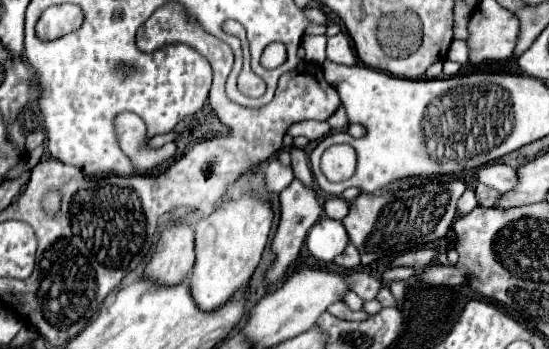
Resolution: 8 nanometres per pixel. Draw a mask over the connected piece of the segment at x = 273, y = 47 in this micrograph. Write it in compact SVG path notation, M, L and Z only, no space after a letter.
M270 43L262 53L262 67L274 69L286 61L286 47L282 43Z

